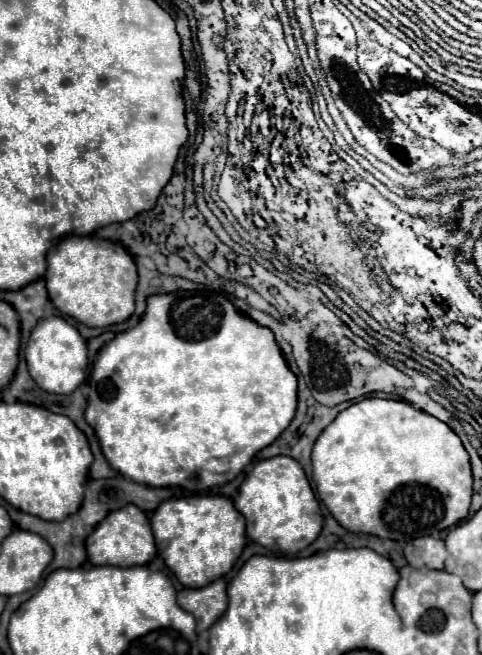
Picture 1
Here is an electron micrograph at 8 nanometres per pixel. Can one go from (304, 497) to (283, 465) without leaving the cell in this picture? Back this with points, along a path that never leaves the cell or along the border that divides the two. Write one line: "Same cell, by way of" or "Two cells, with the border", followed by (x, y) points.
Same cell, by way of (305, 493)

